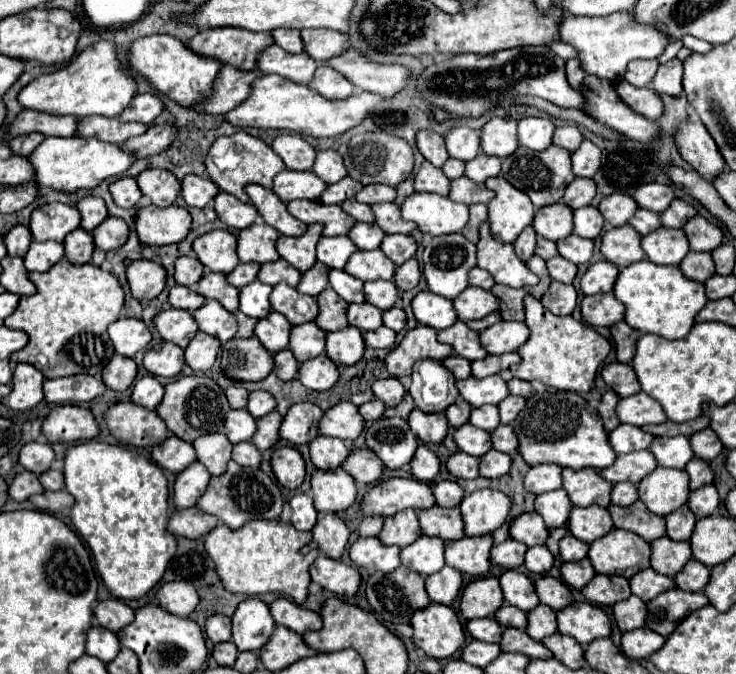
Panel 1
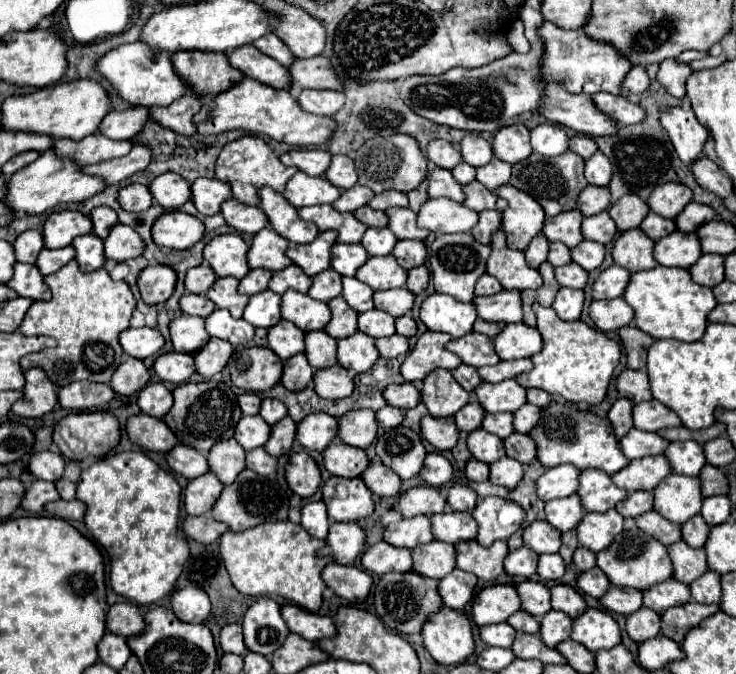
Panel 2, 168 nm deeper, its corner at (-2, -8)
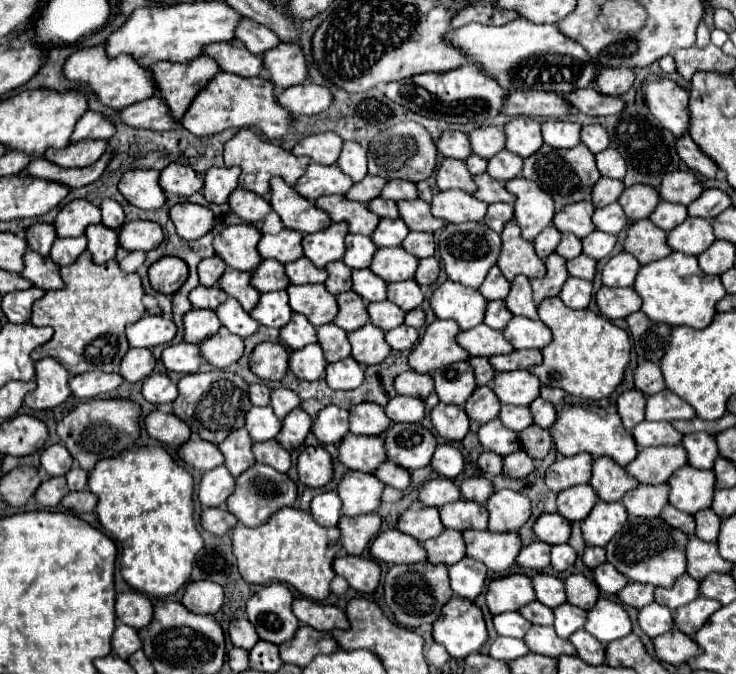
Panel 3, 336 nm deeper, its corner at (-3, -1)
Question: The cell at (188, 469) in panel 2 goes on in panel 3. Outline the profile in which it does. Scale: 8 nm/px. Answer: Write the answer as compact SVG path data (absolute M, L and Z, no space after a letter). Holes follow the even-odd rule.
M198 437L188 439L178 449L178 457L186 465L190 465L198 471L210 471L210 469L224 463L224 457L222 457L222 453L218 451L218 447L214 443L206 443L204 439L198 439Z

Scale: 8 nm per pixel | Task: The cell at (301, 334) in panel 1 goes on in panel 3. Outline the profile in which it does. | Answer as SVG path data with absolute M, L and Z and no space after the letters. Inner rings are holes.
M334 323L318 327L316 335L318 335L318 343L320 343L320 347L322 347L324 357L326 357L328 363L346 359L350 355L350 343L348 343L346 331L340 329L340 327L336 327Z

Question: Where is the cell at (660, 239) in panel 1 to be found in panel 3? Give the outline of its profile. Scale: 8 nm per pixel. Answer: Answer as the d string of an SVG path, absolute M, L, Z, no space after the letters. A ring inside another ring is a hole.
M688 217L682 225L668 233L668 245L672 251L686 255L700 255L714 243L712 223L708 219Z

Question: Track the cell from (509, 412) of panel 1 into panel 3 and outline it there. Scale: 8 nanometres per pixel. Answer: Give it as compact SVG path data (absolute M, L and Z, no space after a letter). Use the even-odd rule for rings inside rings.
M534 399L530 403L530 411L532 411L532 419L534 419L534 425L542 427L542 429L548 429L554 421L556 421L556 409L552 403L544 401L544 399Z

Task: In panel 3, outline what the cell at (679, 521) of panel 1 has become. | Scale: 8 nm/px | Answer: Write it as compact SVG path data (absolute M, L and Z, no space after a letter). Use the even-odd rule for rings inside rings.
M702 509L694 515L696 519L696 537L702 541L716 541L720 531L720 517L712 509Z

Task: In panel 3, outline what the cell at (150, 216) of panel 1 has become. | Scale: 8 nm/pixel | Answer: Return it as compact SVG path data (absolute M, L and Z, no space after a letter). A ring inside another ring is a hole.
M184 203L184 205L174 205L170 209L170 219L176 227L176 233L186 239L200 239L204 237L212 225L214 225L214 215L208 207L196 205L196 203Z

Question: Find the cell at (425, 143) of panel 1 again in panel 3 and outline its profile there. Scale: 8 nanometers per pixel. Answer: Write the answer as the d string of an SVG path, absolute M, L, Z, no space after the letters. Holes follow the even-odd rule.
M444 131L436 141L436 149L442 157L462 157L462 161L472 153L468 135L462 131Z

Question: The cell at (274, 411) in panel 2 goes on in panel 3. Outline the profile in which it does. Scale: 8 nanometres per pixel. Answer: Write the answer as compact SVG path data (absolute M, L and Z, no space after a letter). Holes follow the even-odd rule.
M274 389L270 395L270 407L274 409L274 413L278 415L278 419L284 419L294 407L300 405L298 395L294 395L294 391L290 389Z

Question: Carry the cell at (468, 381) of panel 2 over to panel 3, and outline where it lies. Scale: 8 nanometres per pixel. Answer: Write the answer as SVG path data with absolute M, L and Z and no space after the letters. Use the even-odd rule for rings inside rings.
M470 357L468 363L474 367L474 377L478 379L478 385L488 385L496 371L490 367L486 357Z

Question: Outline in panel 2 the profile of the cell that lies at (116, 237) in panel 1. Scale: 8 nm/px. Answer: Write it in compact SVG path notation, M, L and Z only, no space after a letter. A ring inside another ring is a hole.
M125 224L113 226L111 234L105 238L105 256L115 262L125 262L141 256L145 250L143 238Z

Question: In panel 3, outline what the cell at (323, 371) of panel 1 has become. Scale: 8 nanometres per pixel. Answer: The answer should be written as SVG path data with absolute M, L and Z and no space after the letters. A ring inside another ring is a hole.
M346 357L326 367L326 383L330 389L356 389L364 381L364 367Z

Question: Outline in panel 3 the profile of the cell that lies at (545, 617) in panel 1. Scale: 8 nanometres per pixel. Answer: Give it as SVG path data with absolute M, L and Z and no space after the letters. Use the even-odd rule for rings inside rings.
M562 603L554 609L554 629L560 639L568 639L574 631L582 629L586 623L586 611L568 603Z

